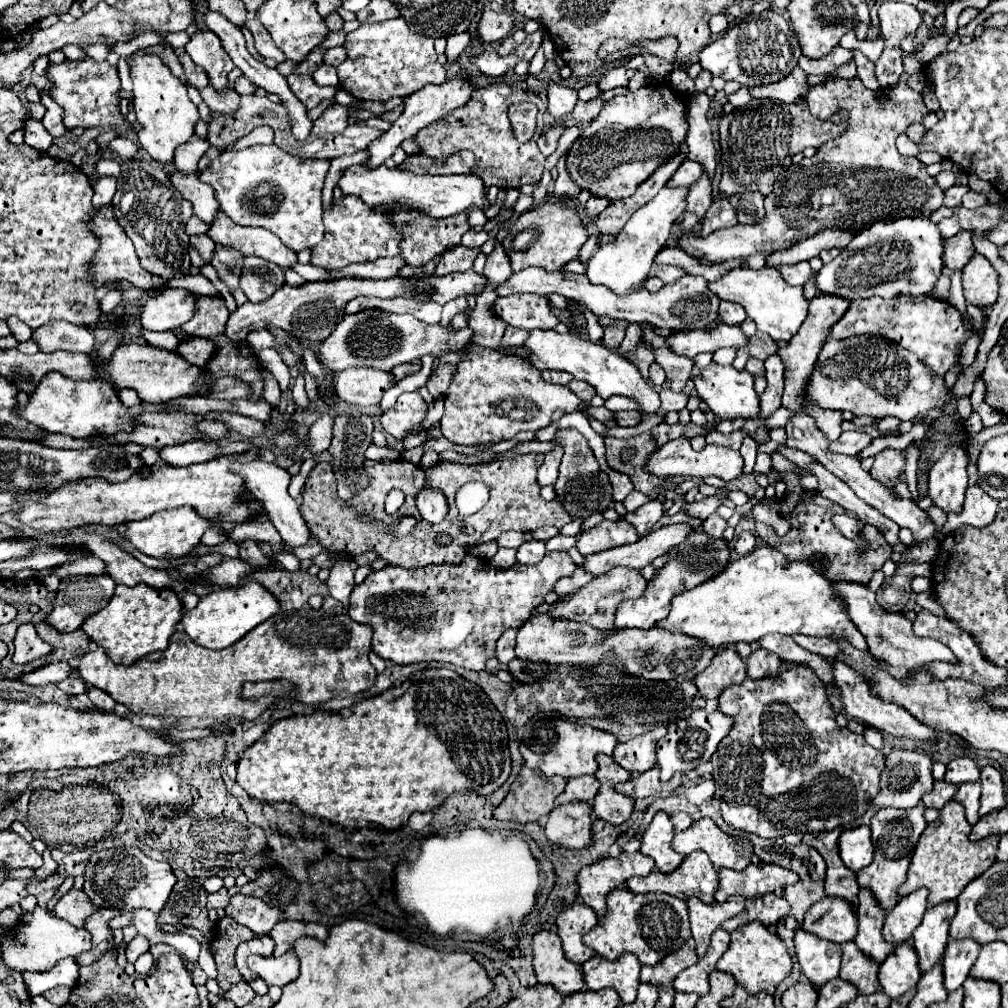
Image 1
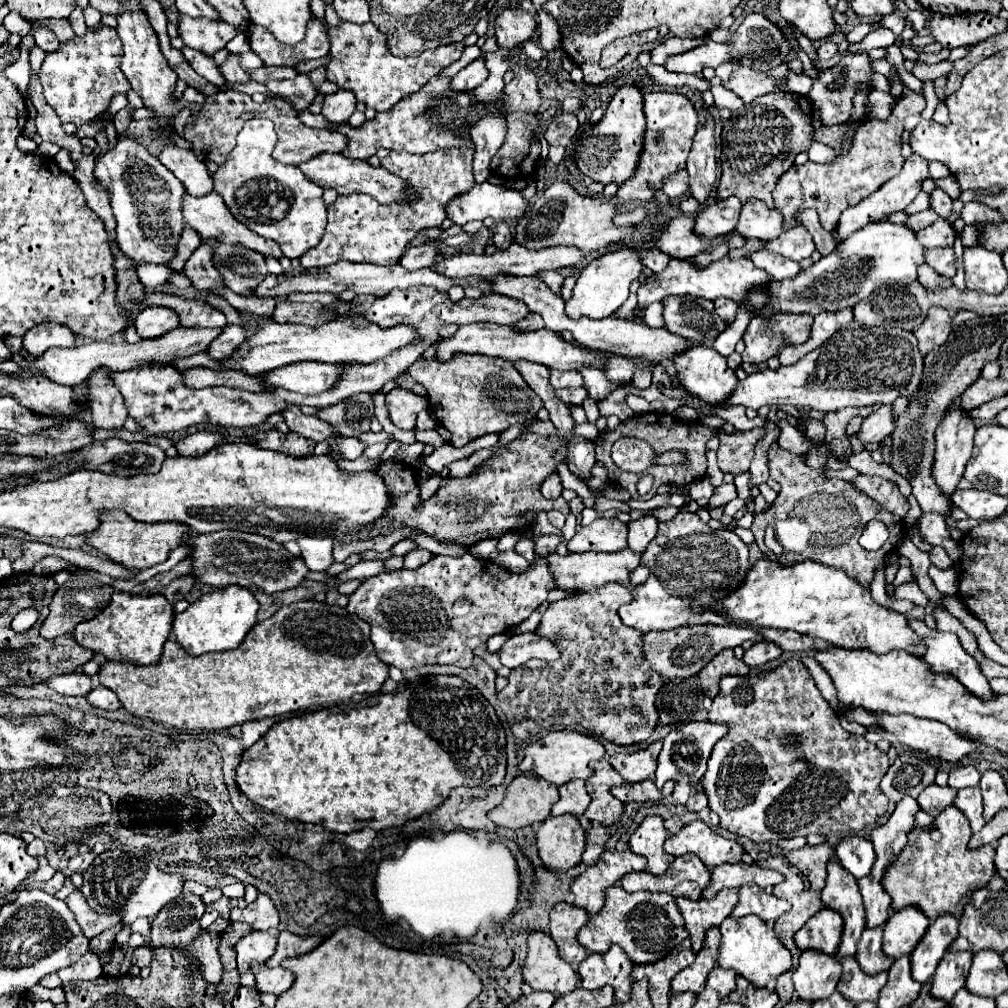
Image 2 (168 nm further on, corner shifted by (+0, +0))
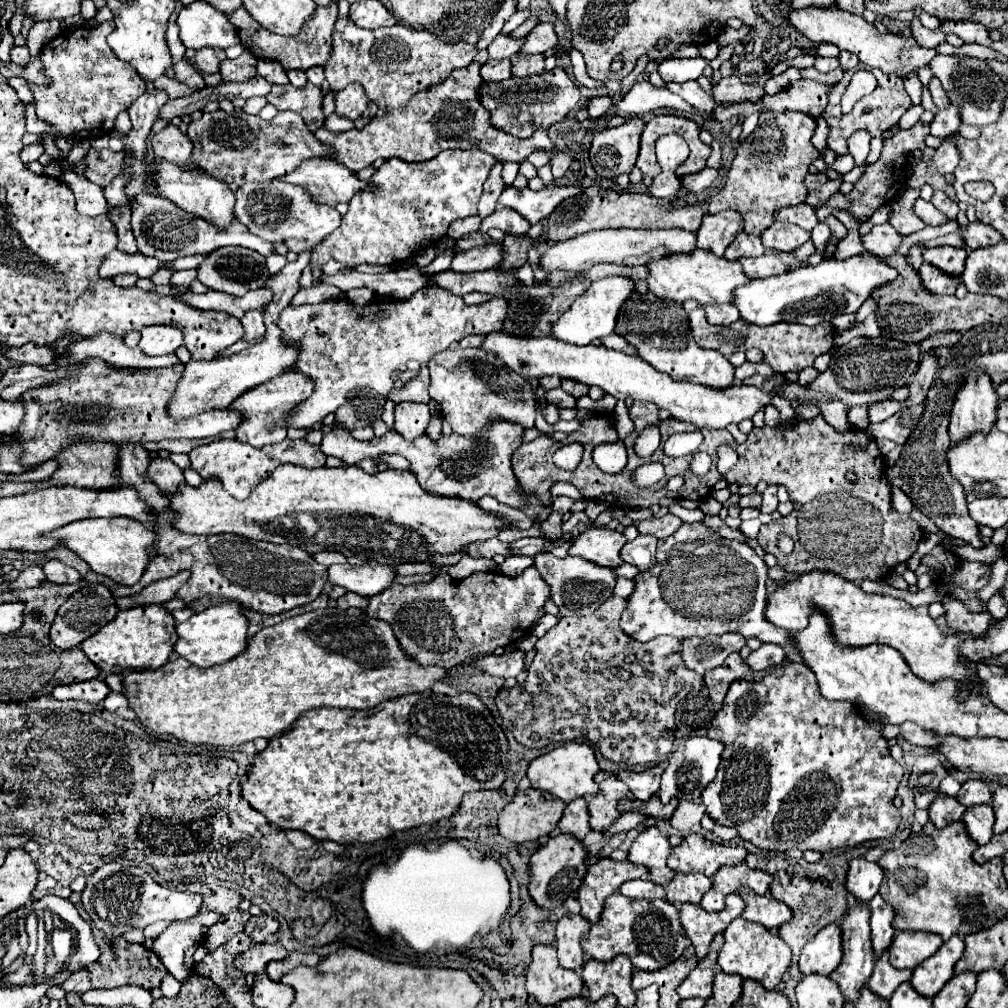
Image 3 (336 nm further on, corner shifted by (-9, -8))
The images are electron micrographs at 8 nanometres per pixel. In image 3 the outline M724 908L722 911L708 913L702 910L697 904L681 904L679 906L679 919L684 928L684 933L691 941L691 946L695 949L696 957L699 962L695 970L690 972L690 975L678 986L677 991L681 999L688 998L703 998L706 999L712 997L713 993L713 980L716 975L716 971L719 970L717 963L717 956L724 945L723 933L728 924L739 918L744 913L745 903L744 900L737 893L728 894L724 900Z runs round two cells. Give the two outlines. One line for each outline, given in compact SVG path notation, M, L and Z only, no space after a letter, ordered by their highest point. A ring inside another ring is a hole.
M737 893L728 894L724 900L722 911L708 913L697 904L681 904L679 919L684 933L695 949L696 957L703 960L709 952L710 943L718 933L724 930L734 920L744 913L744 900Z
M718 933L710 943L709 952L703 960L699 960L695 970L678 986L677 991L681 999L712 997L713 980L716 971L719 970L717 956L724 945L723 933Z

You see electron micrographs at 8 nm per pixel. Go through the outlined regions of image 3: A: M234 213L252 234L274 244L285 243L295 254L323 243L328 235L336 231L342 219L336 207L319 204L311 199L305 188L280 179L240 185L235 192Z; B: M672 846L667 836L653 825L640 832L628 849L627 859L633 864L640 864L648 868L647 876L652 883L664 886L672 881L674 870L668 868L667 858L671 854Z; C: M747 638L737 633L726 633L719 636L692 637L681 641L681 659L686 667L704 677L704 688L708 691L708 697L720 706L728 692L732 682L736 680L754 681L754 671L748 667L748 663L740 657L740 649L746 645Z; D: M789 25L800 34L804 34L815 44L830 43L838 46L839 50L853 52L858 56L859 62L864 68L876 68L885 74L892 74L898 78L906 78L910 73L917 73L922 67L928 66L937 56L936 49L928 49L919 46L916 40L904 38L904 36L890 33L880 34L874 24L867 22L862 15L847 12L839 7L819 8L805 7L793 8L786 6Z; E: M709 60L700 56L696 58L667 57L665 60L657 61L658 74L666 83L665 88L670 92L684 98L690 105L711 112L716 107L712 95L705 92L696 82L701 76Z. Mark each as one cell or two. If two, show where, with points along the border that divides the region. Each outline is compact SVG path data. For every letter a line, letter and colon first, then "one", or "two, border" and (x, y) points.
A: one
B: one
C: two, border (737, 653), (730, 653), (721, 664), (708, 669), (703, 675)
D: one
E: two, border (695, 80), (688, 79), (683, 82), (667, 83)

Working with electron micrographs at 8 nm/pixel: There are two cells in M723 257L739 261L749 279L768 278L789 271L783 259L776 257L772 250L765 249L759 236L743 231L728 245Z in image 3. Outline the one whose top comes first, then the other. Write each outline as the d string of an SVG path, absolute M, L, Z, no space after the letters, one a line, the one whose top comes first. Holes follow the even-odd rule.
M741 232L736 236L732 244L728 245L723 257L731 261L739 261L745 257L757 257L765 254L765 246L762 245L759 236Z
M766 250L761 256L739 259L739 262L744 275L749 279L768 278L768 276L777 276L789 271L784 260L776 257L772 250Z

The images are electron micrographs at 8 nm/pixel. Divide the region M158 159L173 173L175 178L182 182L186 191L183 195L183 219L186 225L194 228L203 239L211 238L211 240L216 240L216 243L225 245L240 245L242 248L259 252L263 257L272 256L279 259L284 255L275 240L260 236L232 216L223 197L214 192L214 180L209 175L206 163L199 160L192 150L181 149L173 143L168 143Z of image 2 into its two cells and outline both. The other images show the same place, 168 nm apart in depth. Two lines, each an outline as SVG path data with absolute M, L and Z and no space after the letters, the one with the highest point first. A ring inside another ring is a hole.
M168 143L158 159L182 182L186 194L202 197L214 192L214 180L209 175L206 163L199 160L192 150Z
M210 192L210 194L202 197L190 196L190 194L183 195L182 212L186 225L194 228L203 239L211 238L211 240L216 240L216 243L225 245L240 245L242 248L259 252L263 257L272 256L279 259L284 255L279 244L275 243L275 240L260 236L260 234L250 230L249 227L241 224L239 220L233 217L223 201L223 197L217 194L217 192Z

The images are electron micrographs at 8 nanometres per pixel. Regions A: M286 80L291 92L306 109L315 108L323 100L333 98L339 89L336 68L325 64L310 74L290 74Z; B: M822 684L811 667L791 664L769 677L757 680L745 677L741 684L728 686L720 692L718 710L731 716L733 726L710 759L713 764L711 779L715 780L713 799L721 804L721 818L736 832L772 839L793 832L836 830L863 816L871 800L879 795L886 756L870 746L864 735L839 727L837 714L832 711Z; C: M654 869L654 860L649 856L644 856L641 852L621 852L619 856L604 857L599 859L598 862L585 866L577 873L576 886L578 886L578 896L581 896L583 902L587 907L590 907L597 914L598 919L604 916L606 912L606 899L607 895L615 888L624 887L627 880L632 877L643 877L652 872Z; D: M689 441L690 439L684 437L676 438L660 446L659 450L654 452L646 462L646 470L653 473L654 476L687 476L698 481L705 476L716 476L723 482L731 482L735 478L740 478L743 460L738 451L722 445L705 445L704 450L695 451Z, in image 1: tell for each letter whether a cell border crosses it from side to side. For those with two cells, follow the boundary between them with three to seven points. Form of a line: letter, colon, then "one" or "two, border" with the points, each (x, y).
A: two, border (310, 74), (315, 84), (320, 86), (336, 86), (338, 88)
B: one
C: one
D: one

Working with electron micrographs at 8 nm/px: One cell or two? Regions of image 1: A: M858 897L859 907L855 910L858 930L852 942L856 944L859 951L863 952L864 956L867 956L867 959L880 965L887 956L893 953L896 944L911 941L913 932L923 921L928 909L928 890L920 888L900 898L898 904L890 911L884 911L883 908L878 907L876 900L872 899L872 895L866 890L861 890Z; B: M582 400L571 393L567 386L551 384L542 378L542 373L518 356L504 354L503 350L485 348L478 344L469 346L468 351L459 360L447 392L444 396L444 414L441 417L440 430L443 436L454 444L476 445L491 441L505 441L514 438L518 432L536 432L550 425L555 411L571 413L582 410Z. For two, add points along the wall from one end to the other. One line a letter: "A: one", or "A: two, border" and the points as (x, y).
A: two, border (887, 911), (881, 932), (886, 941), (895, 945)
B: one

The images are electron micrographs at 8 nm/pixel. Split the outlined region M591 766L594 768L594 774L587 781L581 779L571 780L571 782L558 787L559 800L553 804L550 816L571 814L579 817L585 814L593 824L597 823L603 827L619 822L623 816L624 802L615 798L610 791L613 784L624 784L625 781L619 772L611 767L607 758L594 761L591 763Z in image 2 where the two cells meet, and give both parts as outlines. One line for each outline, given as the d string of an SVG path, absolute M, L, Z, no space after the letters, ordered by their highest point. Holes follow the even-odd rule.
M601 759L591 763L594 774L586 781L587 792L591 798L585 809L585 816L603 827L619 822L623 816L624 802L611 794L613 784L624 784L625 781L608 759Z
M576 779L558 787L559 800L553 804L550 816L571 814L582 816L591 798L587 792L586 780Z

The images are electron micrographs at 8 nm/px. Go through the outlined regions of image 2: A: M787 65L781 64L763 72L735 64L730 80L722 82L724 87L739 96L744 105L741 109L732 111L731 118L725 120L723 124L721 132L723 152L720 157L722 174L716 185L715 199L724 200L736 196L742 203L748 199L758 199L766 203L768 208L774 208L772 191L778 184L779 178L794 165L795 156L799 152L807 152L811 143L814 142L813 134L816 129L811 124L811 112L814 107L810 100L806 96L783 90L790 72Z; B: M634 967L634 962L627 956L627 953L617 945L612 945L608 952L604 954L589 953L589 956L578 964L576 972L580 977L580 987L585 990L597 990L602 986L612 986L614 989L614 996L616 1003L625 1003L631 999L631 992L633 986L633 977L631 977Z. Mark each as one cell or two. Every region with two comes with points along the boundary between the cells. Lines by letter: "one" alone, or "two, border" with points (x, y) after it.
A: two, border (782, 90), (764, 93), (749, 103), (744, 104)
B: one

